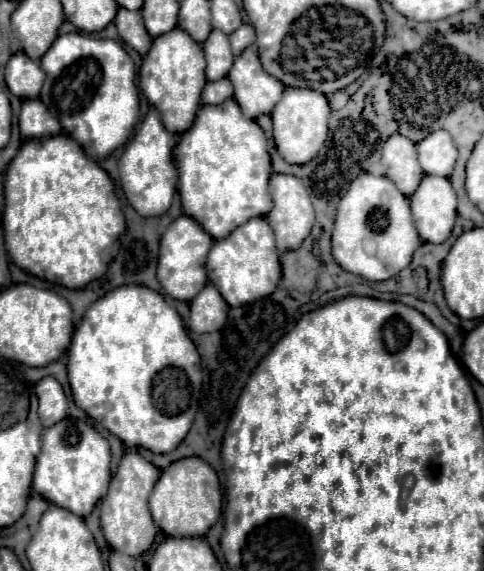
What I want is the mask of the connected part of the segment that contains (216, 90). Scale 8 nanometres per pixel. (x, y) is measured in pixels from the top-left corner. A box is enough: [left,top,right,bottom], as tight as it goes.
[202,78,232,104]

